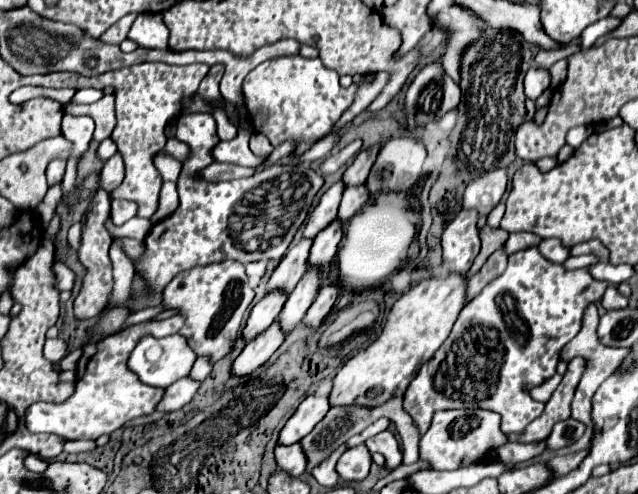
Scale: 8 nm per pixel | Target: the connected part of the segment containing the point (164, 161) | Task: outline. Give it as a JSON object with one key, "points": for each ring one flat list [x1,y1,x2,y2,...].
{"points":[[161,153,154,159,155,167,158,167,163,181,171,181,176,183,180,179,182,173,182,163,174,157,168,157,168,154]]}

